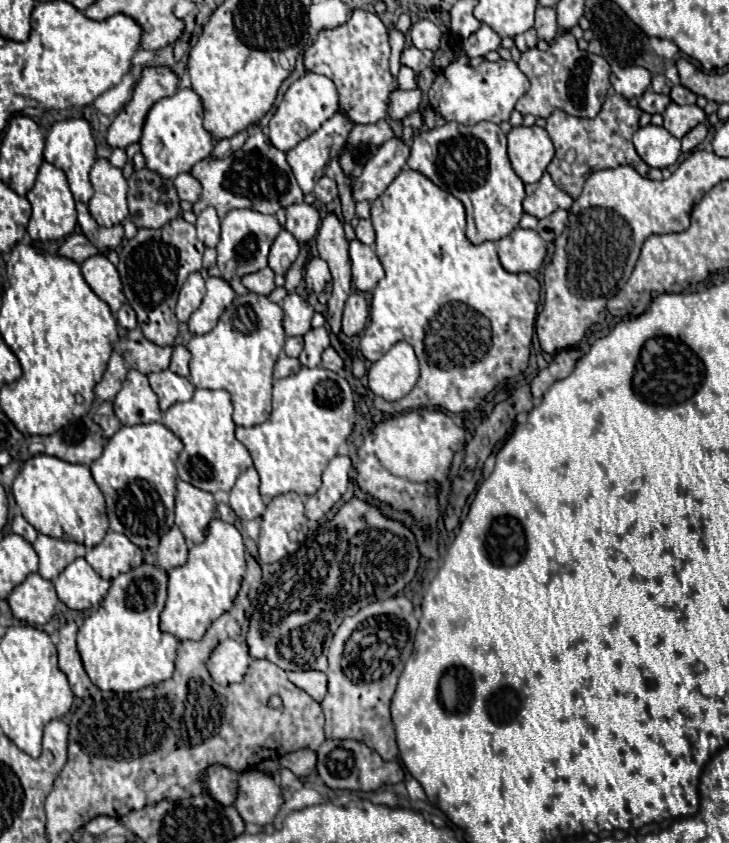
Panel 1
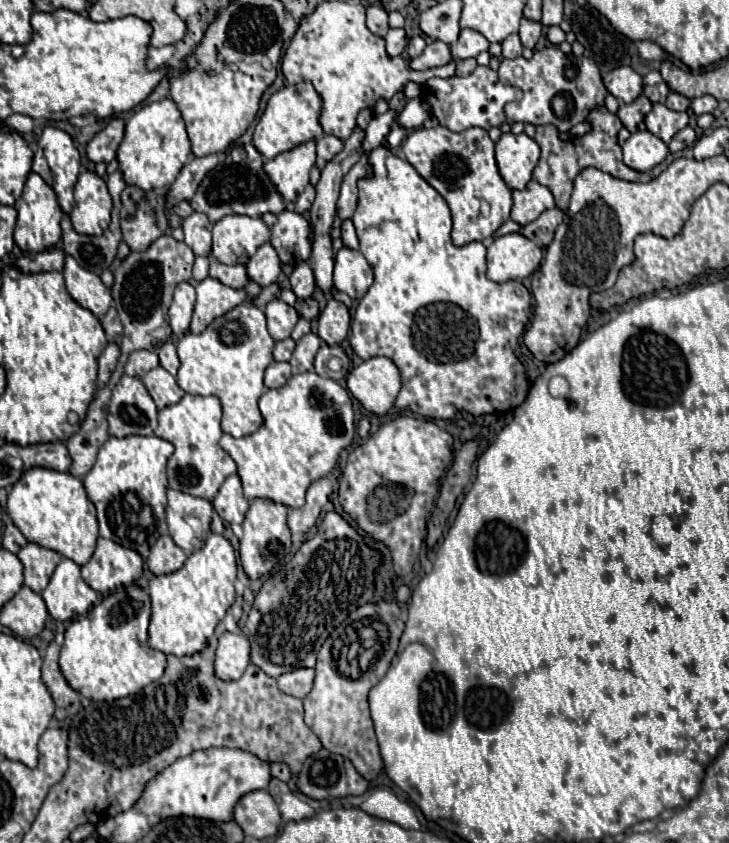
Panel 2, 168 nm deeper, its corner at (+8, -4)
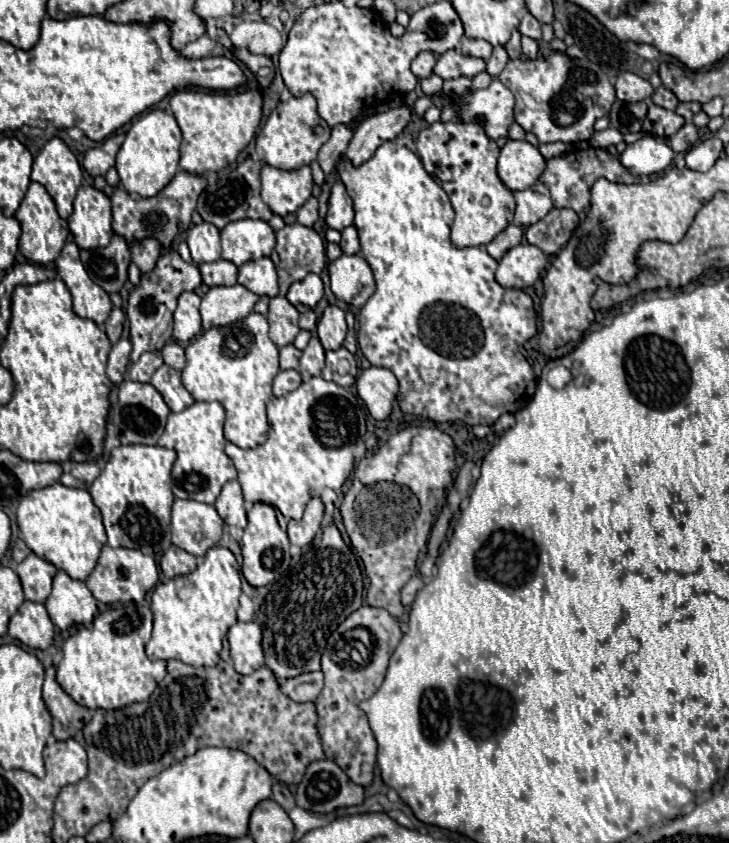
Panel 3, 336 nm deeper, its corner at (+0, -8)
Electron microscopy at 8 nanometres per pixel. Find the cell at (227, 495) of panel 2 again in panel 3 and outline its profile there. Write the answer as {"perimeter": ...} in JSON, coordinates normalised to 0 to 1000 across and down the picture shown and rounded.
{"perimeter":[[[316,569],[313,574],[305,577],[302,588],[296,591],[296,605],[302,614],[313,624],[337,624],[337,605],[335,605],[335,591],[332,591],[332,579],[326,569]]]}

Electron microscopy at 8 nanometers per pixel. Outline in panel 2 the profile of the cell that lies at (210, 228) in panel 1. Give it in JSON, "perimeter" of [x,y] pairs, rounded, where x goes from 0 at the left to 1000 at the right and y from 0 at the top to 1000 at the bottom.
{"perimeter":[[[266,251],[250,263],[252,287],[272,304],[285,304],[291,294],[291,263],[277,251]]]}

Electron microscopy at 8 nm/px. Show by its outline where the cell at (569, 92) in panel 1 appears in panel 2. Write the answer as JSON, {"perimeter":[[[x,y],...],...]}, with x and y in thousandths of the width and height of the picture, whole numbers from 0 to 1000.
{"perimeter":[[[749,55],[743,59],[735,59],[727,71],[722,71],[719,66],[705,71],[691,69],[683,81],[683,90],[694,100],[713,102],[719,109],[716,119],[700,121],[691,128],[697,147],[760,147],[763,152],[768,152],[768,157],[779,157],[785,149],[801,145],[812,128],[826,126],[829,114],[834,112],[826,100],[823,83],[812,69],[774,64],[765,55]]]}

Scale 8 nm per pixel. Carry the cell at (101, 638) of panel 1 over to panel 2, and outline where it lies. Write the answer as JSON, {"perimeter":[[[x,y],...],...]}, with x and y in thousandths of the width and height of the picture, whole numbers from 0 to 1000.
{"perimeter":[[[181,693],[148,705],[118,733],[96,738],[82,773],[82,795],[93,811],[126,830],[159,830],[217,807],[228,792],[228,776],[203,766],[203,735],[206,707]]]}

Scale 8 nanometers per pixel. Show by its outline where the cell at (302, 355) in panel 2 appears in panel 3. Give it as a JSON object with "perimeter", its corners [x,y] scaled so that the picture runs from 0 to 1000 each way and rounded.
{"perimeter":[[[428,399],[422,410],[414,418],[412,439],[414,439],[414,444],[422,444],[422,446],[439,446],[442,437],[444,437],[444,413],[442,413],[436,399]]]}

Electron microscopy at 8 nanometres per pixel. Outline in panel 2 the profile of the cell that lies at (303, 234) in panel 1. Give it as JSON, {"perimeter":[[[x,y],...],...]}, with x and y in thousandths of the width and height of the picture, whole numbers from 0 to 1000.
{"perimeter":[[[384,251],[381,263],[373,268],[370,287],[390,313],[409,313],[422,308],[428,289],[428,273],[422,261],[409,251]]]}

